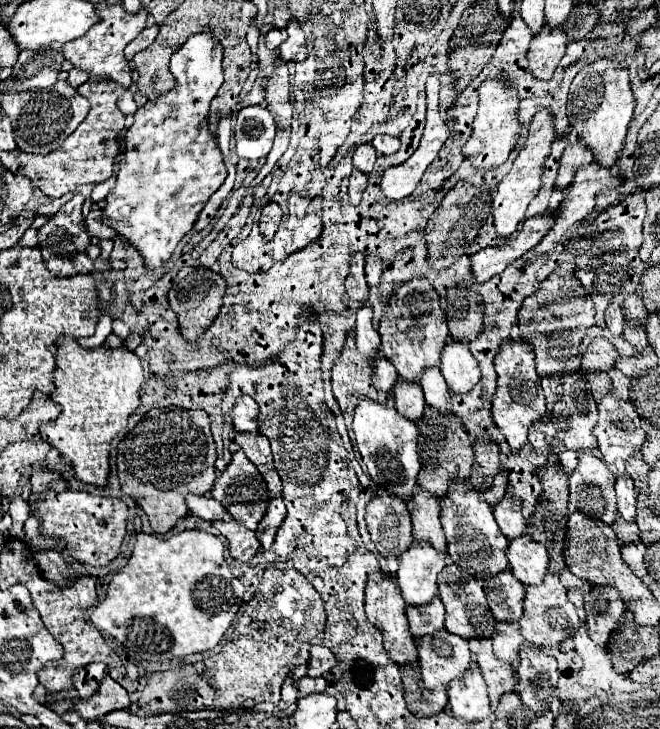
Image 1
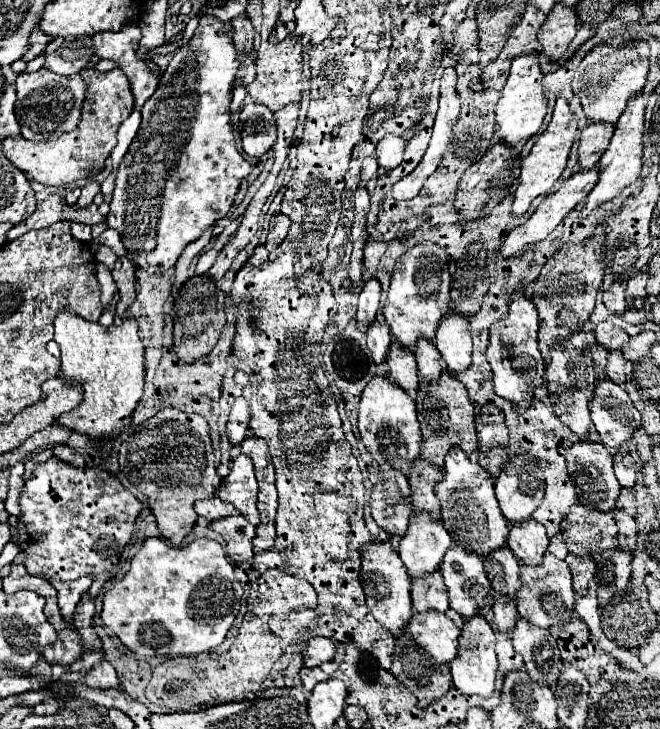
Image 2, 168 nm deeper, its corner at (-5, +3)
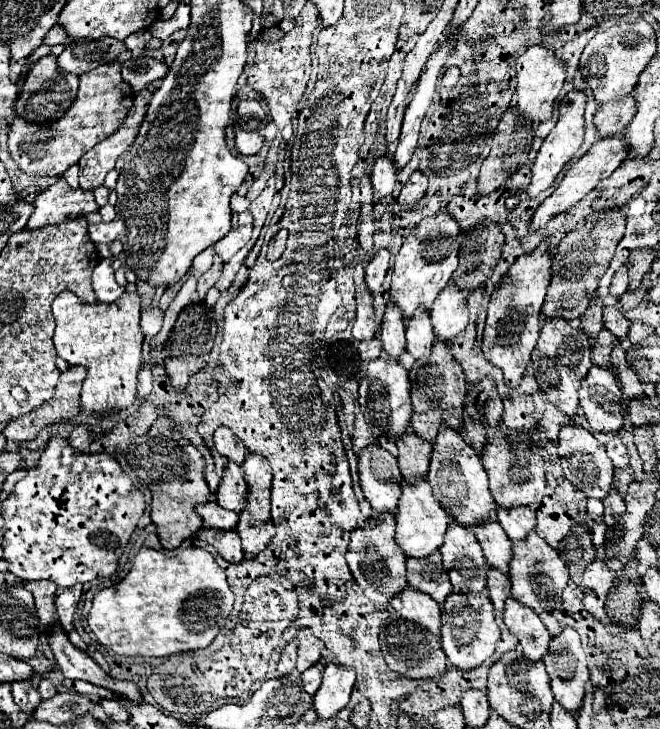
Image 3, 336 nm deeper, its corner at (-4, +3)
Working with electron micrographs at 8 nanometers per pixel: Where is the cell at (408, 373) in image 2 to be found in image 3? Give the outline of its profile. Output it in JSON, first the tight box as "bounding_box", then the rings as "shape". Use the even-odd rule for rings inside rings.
{"bounding_box":[380,306,406,360],"shape":[[[388,306],[382,316],[380,324],[380,340],[384,344],[386,354],[392,360],[398,360],[400,354],[406,350],[406,338],[404,338],[404,328],[406,328],[406,318],[402,316],[400,308]]]}

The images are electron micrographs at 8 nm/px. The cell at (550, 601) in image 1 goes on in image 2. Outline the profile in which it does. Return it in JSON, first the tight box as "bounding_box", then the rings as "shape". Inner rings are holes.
{"bounding_box":[517,552,575,628],"shape":[[[551,552],[545,554],[541,566],[521,566],[521,590],[517,592],[517,610],[523,620],[535,624],[539,628],[553,628],[563,626],[573,614],[575,606],[575,592],[571,586],[571,572],[563,560],[557,560]]]}

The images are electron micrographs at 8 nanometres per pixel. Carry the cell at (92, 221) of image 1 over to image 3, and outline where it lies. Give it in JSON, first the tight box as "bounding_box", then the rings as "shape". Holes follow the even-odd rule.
{"bounding_box":[26,178,98,228],"shape":[[[60,178],[50,188],[42,190],[34,200],[34,212],[26,228],[42,228],[46,224],[58,224],[62,220],[74,220],[76,216],[86,216],[98,212],[94,202],[94,192],[82,192],[82,188],[70,188],[66,178]]]}

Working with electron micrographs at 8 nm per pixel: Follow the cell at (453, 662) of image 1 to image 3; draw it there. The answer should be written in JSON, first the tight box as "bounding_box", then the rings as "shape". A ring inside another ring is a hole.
{"bounding_box":[390,586,440,634],"shape":[[[406,586],[406,592],[398,592],[398,596],[390,600],[390,608],[398,616],[428,628],[432,634],[440,634],[440,604],[424,592],[414,592],[414,588]]]}

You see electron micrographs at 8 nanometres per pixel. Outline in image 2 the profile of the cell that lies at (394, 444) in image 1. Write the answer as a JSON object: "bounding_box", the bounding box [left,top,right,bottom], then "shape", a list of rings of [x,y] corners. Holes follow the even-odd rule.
{"bounding_box":[359,378,421,472],"shape":[[[373,378],[359,402],[359,434],[365,444],[365,448],[373,456],[385,456],[385,460],[391,464],[391,468],[399,472],[409,472],[411,464],[419,458],[421,454],[421,430],[419,430],[419,420],[415,412],[415,402],[411,396],[407,396],[397,384],[389,382],[387,378]]]}

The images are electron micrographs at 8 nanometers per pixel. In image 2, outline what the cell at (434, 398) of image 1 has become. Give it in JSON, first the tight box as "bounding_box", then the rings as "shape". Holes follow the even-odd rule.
{"bounding_box":[415,340,445,382],"shape":[[[419,340],[419,344],[415,346],[415,358],[417,358],[419,372],[427,382],[439,380],[439,376],[443,374],[445,368],[441,364],[441,356],[439,356],[439,350],[435,348],[435,344],[431,344],[427,340]]]}

